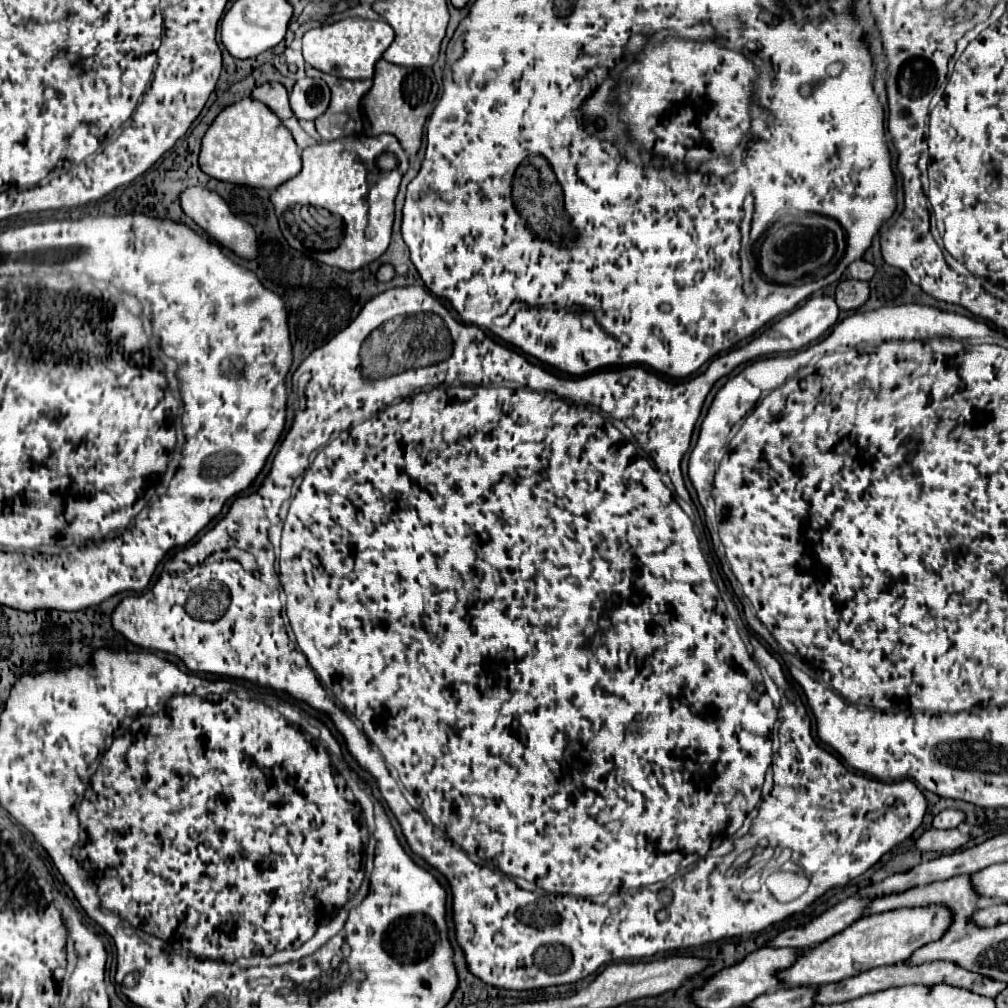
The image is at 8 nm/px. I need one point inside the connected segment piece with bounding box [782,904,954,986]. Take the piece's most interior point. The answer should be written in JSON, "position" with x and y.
{"position":[890,937]}

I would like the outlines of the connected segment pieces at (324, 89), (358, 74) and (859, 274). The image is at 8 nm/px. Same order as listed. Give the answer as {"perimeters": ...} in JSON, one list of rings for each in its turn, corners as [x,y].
{"perimeters":[[[[302,78],[294,84],[290,106],[298,120],[316,120],[322,116],[330,102],[330,88],[320,78]]],[[[346,18],[322,28],[308,30],[302,38],[302,54],[310,66],[326,74],[344,80],[370,80],[376,62],[382,58],[382,54],[392,44],[392,40],[394,40],[394,32],[384,20]]],[[[854,260],[850,266],[848,266],[848,276],[854,278],[854,280],[872,280],[876,268],[874,264],[866,262],[866,260]]]]}

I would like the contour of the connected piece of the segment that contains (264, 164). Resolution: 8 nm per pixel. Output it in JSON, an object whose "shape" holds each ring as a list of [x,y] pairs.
{"shape":[[[252,98],[226,106],[202,138],[200,170],[222,182],[274,190],[294,178],[300,168],[300,154],[290,130],[262,102]]]}

